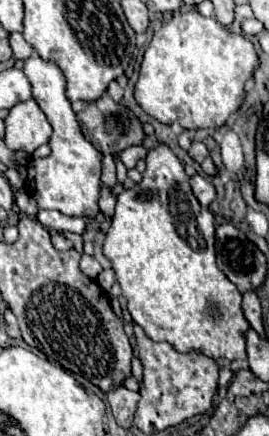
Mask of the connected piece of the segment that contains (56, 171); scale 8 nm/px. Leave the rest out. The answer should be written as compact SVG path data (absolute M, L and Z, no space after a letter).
M37 53L23 61L23 73L27 75L27 79L31 83L33 99L37 101L37 105L41 107L41 111L45 113L45 117L49 119L49 123L53 127L53 135L49 139L51 155L45 159L31 159L27 165L27 193L37 201L39 209L57 209L69 217L95 217L99 213L97 201L99 201L99 183L101 183L99 177L101 177L103 155L81 133L81 125L79 125L79 121L71 109L71 103L65 95L65 77L53 61L43 61Z

